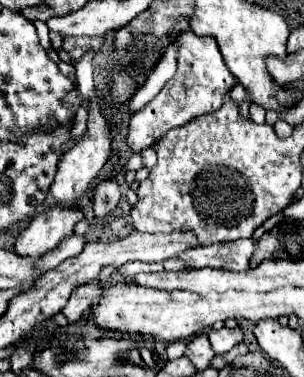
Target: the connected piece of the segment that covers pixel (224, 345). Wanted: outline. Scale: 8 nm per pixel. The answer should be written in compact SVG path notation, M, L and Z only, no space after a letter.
M222 327L218 331L210 331L210 345L214 349L214 353L226 353L230 351L234 345L242 343L244 339L244 333L240 327L234 327L234 329L228 329L228 327Z

